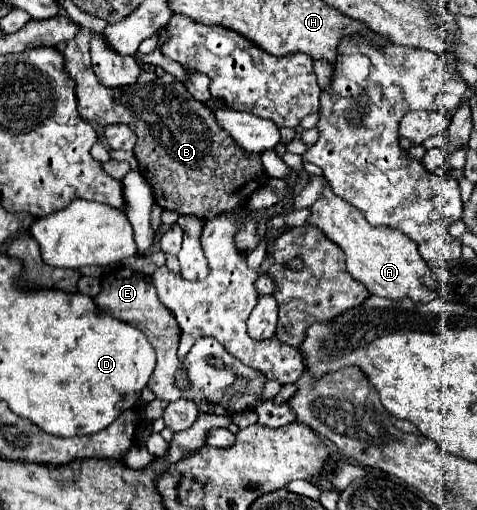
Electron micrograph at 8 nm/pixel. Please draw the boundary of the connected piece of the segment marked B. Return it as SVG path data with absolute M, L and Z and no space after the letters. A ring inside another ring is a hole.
M81 28L77 38L55 46L63 54L65 72L73 76L77 84L77 112L89 122L97 122L101 126L127 124L135 132L137 144L133 152L139 162L139 170L151 184L155 202L163 210L195 214L209 220L223 212L231 214L239 202L247 200L267 182L261 158L237 146L233 138L219 128L211 110L203 102L195 100L171 74L163 74L147 84L103 88L91 72L89 42L91 32Z

